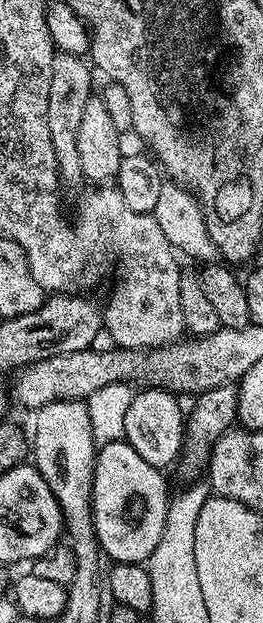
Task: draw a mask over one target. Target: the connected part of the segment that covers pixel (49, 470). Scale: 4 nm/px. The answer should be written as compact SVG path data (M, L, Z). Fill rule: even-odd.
M83 400L55 401L35 410L36 430L30 433L30 457L36 470L46 479L50 491L54 491L54 499L58 499L60 510L64 516L64 527L67 536L72 536L70 548L76 557L102 555L102 550L96 540L96 528L92 522L92 480L98 446L92 428L90 427L90 411Z

